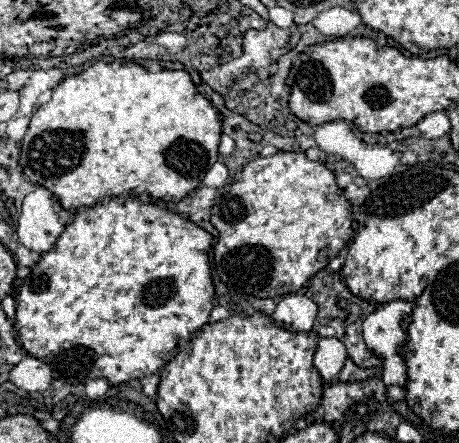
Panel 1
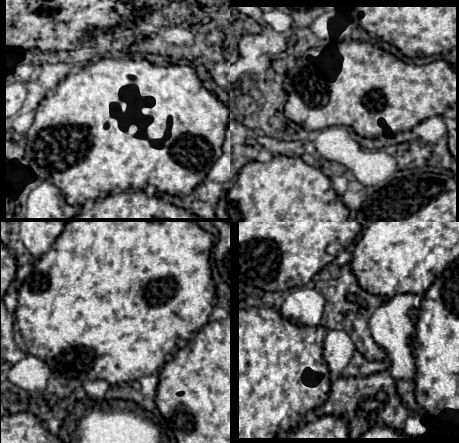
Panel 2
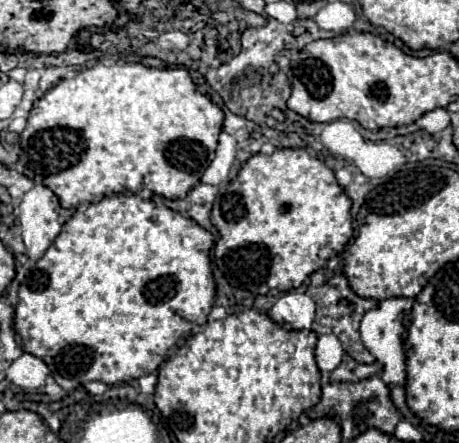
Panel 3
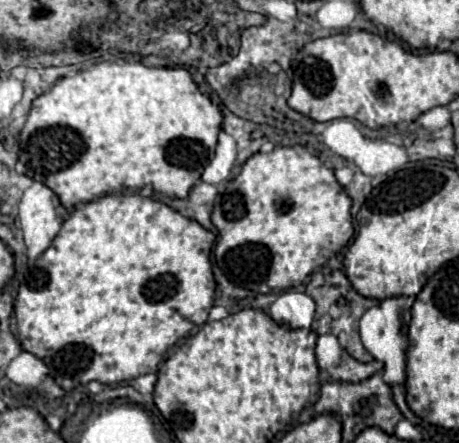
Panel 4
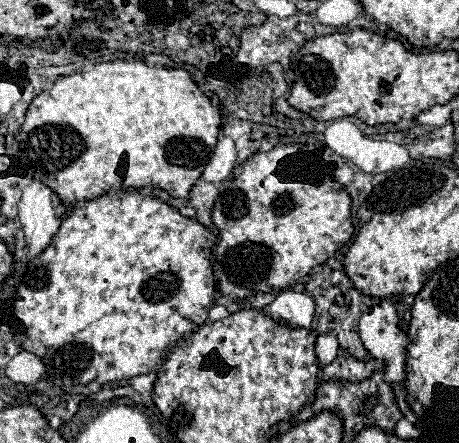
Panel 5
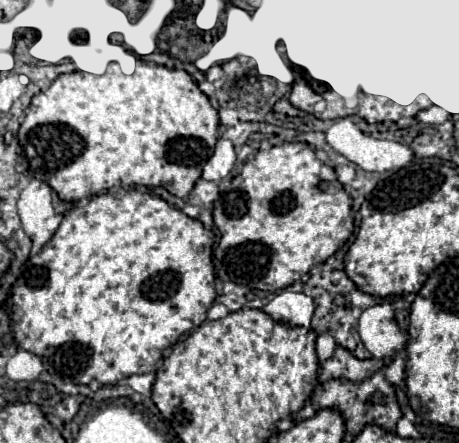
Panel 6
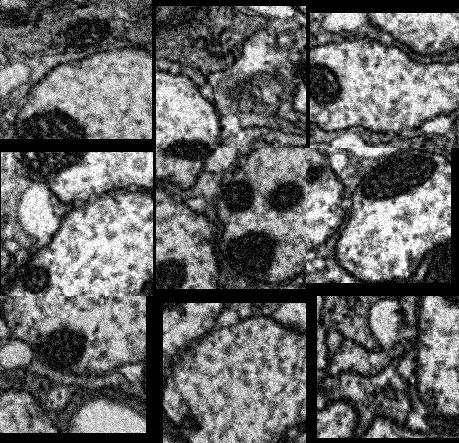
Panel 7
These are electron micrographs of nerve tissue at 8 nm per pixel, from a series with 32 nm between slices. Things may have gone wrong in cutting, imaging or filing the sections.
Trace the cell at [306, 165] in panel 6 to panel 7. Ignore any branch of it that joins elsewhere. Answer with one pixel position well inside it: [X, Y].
[291, 204]

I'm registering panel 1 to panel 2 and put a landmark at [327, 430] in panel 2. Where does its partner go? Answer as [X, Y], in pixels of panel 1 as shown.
[318, 435]

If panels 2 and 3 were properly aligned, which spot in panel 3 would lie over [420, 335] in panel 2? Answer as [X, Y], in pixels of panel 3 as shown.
[411, 340]

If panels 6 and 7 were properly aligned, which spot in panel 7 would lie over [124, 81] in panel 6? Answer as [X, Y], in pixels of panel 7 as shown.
[123, 71]

